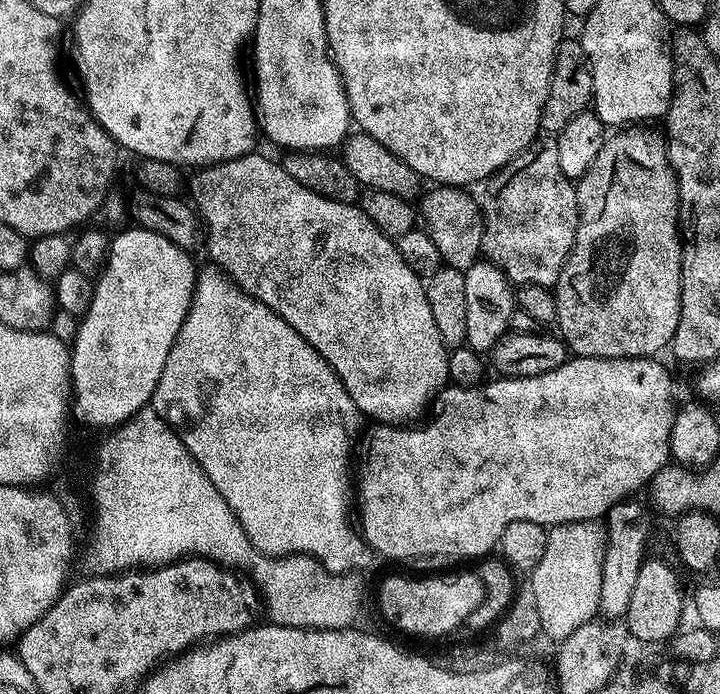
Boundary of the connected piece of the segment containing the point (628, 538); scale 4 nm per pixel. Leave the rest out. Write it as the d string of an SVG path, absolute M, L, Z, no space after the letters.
M636 498L623 500L608 511L606 517L606 543L602 562L602 594L600 612L608 618L627 617L630 606L630 594L634 594L634 585L638 579L638 570L642 570L648 548L648 512L636 501Z

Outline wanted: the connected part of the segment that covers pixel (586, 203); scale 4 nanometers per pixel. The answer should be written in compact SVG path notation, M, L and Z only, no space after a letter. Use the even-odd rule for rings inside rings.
M620 130L617 136L609 135L604 141L602 150L598 150L598 158L594 158L594 166L590 166L590 170L586 172L584 177L575 181L576 197L578 198L578 210L580 211L580 221L578 222L578 234L576 241L572 247L572 253L568 255L568 261L564 263L560 271L560 278L554 286L554 295L556 297L556 322L555 327L558 329L558 335L565 344L568 345L569 353L578 356L597 356L598 358L634 358L635 356L655 357L656 352L660 352L671 345L674 338L674 330L678 330L678 314L680 313L680 230L678 221L680 218L680 203L678 202L678 188L676 186L676 175L668 161L668 146L663 135L655 136L652 132L636 132L640 130Z

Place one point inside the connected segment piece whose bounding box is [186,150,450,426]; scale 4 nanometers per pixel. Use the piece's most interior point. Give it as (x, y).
(321, 265)

